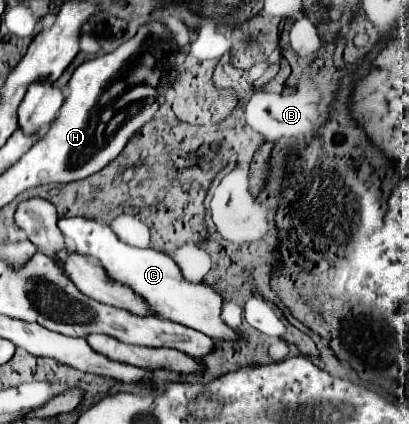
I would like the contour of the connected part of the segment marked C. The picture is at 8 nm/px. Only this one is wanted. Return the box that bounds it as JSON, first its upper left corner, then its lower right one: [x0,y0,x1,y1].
[58,217,238,341]

